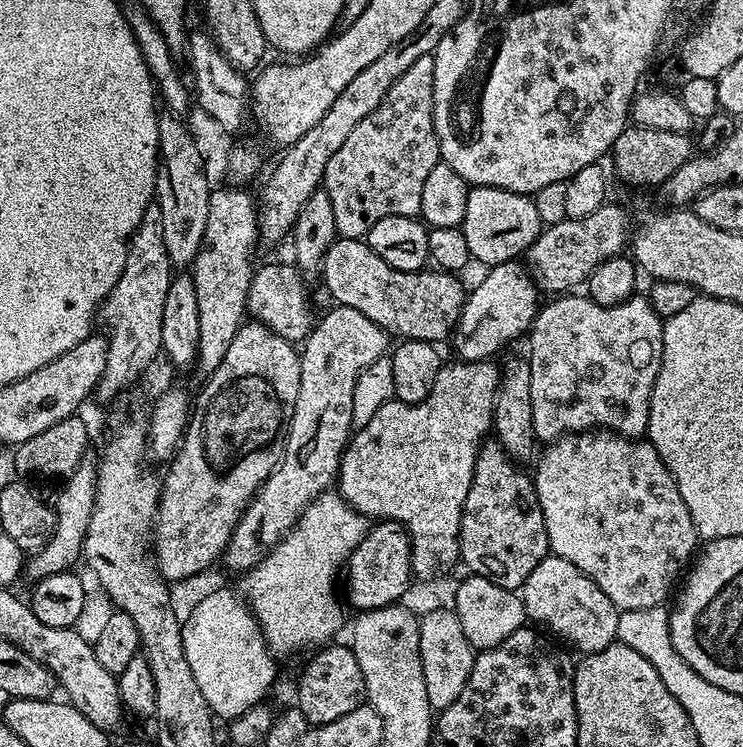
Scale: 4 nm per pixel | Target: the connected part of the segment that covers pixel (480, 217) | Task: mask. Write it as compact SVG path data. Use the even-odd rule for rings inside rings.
M479 186L473 187L468 193L462 227L466 234L466 246L470 246L473 261L481 260L484 266L523 257L542 231L538 210L531 198L501 188Z

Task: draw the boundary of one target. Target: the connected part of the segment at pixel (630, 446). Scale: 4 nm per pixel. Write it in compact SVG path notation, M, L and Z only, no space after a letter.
M607 430L573 432L551 441L545 448L548 449L544 453L542 453L543 451L539 453L539 456L541 455L540 465L537 466L536 472L534 471L534 483L536 497L544 515L544 525L546 526L551 555L566 558L566 562L578 566L578 570L582 570L582 574L591 578L598 586L598 590L602 590L602 594L606 594L606 598L610 598L610 602L614 602L614 606L620 612L664 604L667 601L667 596L673 595L672 583L676 579L677 583L681 579L682 573L689 567L698 548L698 537L694 522L690 518L690 510L686 510L686 502L682 502L682 494L678 494L678 486L674 482L670 470L662 462L658 450L654 450L654 446L648 443L647 439L629 439L629 437L620 435L619 432Z

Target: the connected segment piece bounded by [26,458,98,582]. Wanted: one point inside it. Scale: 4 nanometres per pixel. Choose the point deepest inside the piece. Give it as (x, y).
(77, 500)

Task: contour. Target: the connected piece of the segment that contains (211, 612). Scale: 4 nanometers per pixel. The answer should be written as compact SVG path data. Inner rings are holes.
M212 592L202 597L193 606L188 620L186 616L182 624L182 650L186 650L186 662L190 662L198 690L202 690L202 698L206 698L213 713L219 719L221 716L225 722L237 720L255 704L265 703L264 695L271 690L276 680L276 664L272 661L274 656L260 632L260 624L247 603L237 593L236 596L232 592Z

